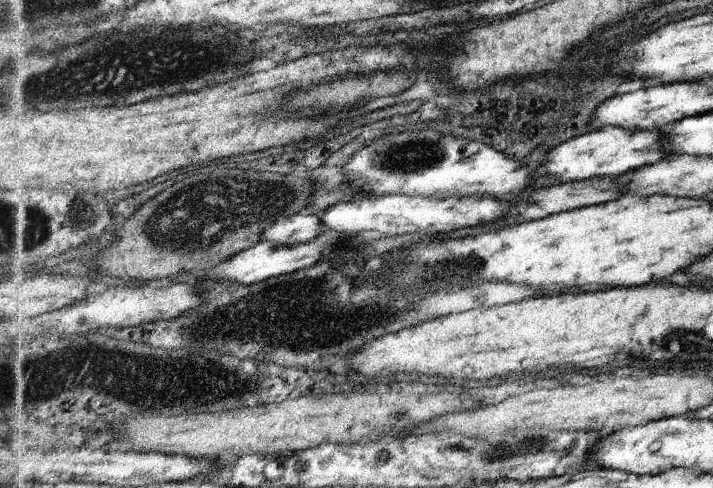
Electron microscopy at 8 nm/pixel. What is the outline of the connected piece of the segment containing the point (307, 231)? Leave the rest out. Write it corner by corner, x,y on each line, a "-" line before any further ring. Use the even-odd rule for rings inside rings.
305,211
295,215
278,219
276,224
263,232
263,241
272,241
276,245
293,245
315,239
320,234
320,220
318,213

